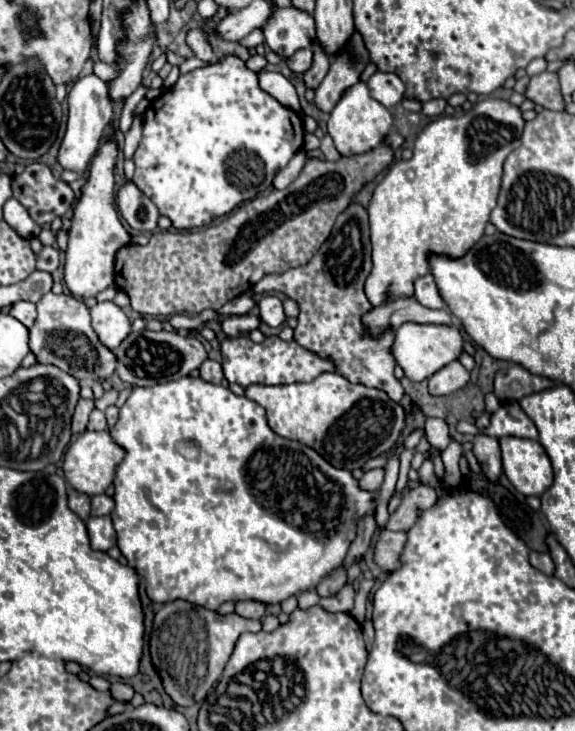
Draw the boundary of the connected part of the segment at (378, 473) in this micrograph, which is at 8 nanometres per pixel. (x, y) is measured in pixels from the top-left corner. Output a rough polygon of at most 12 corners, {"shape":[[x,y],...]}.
{"shape":[[384,468],[366,472],[358,484],[362,490],[378,490]]}

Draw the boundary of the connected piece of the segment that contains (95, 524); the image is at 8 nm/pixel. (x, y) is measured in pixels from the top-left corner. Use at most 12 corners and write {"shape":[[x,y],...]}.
{"shape":[[110,516],[88,520],[94,550],[110,550],[116,532]]}

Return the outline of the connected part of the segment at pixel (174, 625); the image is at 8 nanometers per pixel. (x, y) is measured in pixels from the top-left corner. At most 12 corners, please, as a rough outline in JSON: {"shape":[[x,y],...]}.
{"shape":[[186,600],[154,618],[150,654],[178,706],[202,702],[260,620]]}

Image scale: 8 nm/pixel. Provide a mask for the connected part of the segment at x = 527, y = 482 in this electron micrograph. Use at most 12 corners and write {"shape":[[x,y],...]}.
{"shape":[[500,438],[502,468],[524,496],[542,496],[554,470],[538,440]]}

